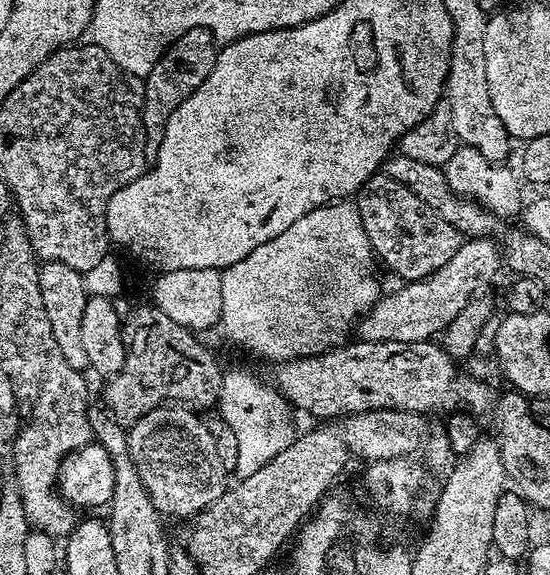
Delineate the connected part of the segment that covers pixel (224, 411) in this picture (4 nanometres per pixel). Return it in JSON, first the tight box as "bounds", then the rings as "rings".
{"bounds":[218,368,294,477],"rings":[[[232,368],[229,372],[227,369],[220,377],[218,415],[230,426],[237,442],[238,458],[234,465],[237,477],[254,474],[254,470],[260,470],[266,462],[282,454],[294,439],[294,431],[288,425],[289,405],[279,391],[271,391],[267,392],[263,382],[244,368]]]}

